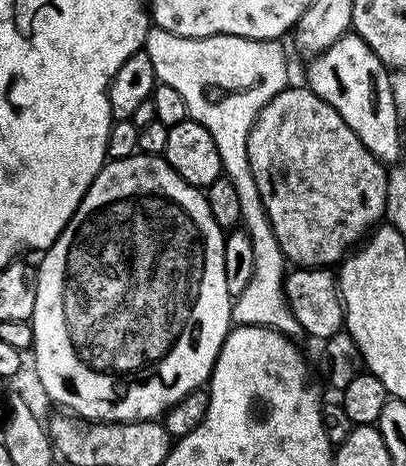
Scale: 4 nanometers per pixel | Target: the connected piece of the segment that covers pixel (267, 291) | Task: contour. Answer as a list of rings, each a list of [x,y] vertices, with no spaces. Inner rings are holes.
[[[153,26],[142,50],[154,64],[157,80],[182,93],[188,118],[202,124],[210,137],[214,137],[223,178],[234,181],[238,202],[242,204],[240,222],[254,248],[254,274],[246,289],[235,296],[232,304],[233,324],[237,327],[269,327],[296,341],[301,337],[302,330],[288,307],[285,295],[286,260],[282,245],[278,245],[278,237],[274,237],[274,229],[262,205],[247,156],[247,137],[260,110],[290,83],[288,59],[284,56],[282,44],[274,39],[247,39],[237,35],[211,35],[195,39]]]

